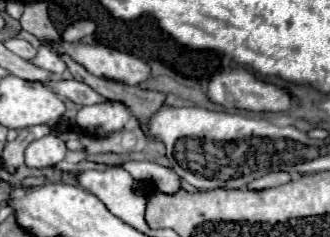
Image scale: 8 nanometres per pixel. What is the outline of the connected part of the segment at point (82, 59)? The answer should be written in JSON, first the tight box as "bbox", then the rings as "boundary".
{"bbox":[55,41,151,85],"boundary":[[[63,41],[55,49],[71,55],[79,65],[83,65],[89,73],[97,77],[121,81],[127,85],[139,85],[147,81],[147,77],[151,75],[151,67],[143,59],[103,45],[83,45]]]}

